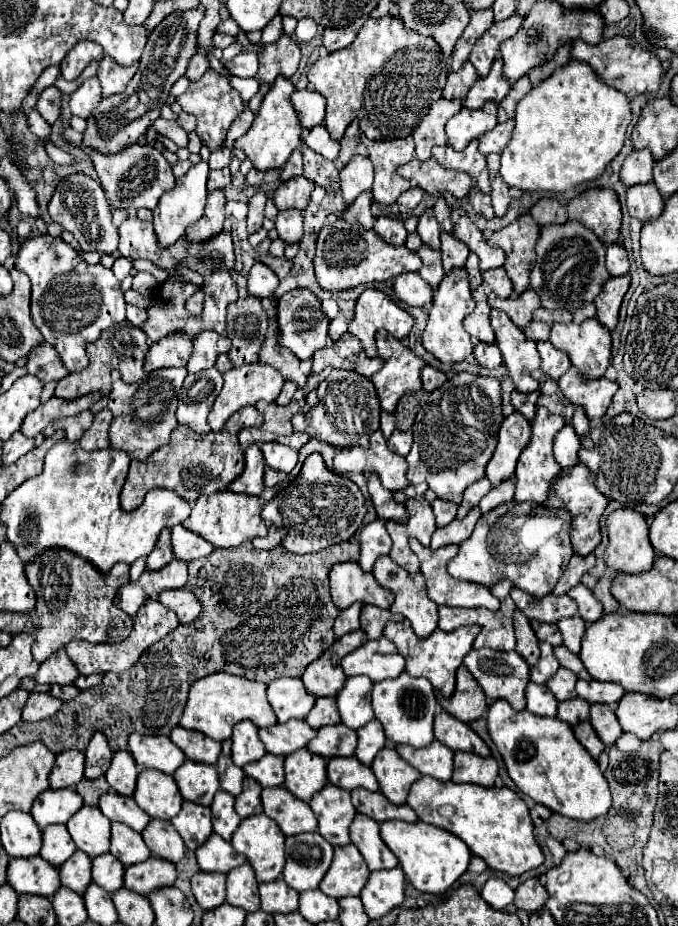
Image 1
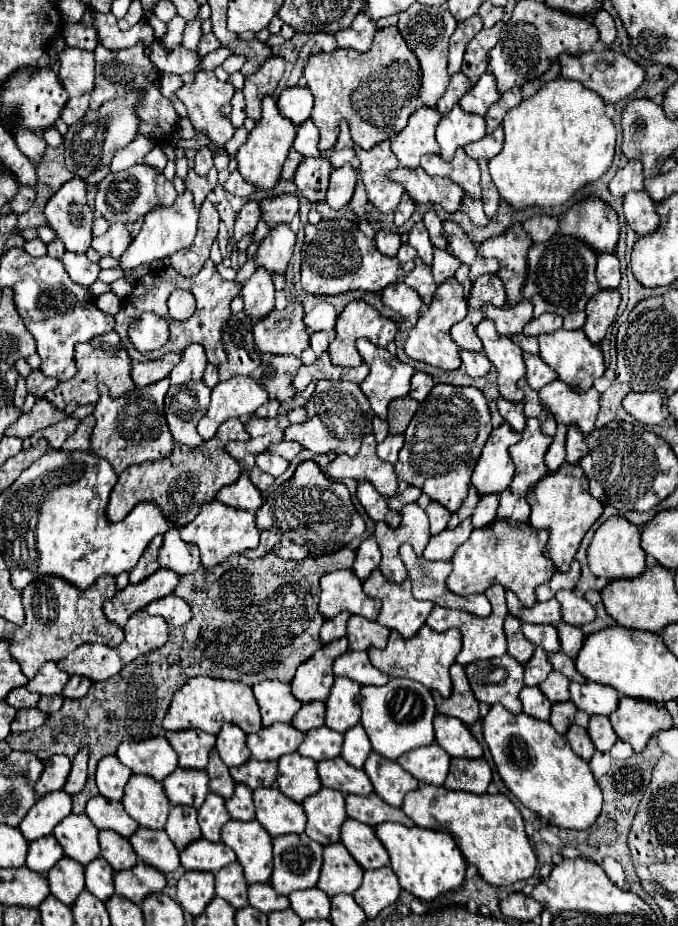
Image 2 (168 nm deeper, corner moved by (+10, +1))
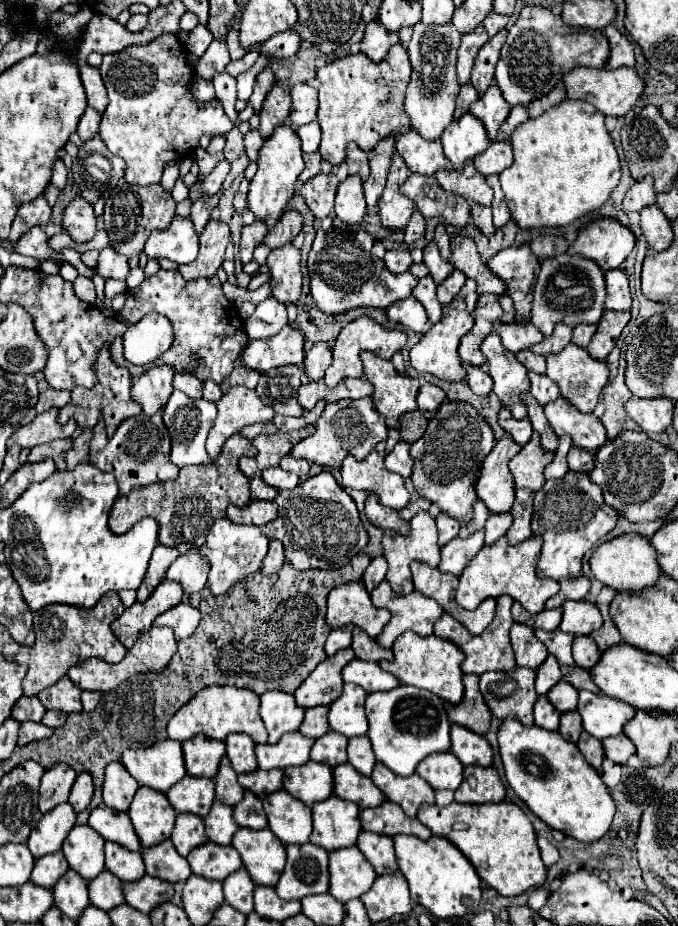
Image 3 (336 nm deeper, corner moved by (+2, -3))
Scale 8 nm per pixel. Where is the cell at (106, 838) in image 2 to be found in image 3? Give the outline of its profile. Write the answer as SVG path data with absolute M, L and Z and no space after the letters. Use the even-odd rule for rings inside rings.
M105 842L105 868L121 882L135 882L145 874L141 852L131 852L113 842Z

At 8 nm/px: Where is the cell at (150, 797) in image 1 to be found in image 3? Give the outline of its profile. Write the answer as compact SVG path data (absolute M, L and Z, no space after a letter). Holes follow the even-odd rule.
M143 786L137 790L131 802L129 818L143 848L167 840L175 826L175 810L167 796Z

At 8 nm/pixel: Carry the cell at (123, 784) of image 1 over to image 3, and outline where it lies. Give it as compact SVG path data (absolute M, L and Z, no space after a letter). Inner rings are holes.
M111 762L105 768L103 802L115 810L129 810L129 804L137 792L137 780L125 770L121 762Z

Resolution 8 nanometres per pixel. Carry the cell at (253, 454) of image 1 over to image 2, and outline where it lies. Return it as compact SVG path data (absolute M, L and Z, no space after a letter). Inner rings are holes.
M243 472L235 484L221 488L221 492L215 498L217 498L217 502L221 502L225 506L241 508L241 510L249 510L249 512L255 512L263 504L263 496L251 484L247 472Z

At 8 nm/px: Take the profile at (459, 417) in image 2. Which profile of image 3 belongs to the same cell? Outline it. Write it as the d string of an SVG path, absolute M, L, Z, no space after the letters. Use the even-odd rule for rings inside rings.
M445 400L439 406L439 412L429 420L425 434L415 444L411 444L411 458L415 462L411 474L413 486L419 496L431 500L441 508L441 514L435 518L439 528L439 546L445 546L449 540L453 540L461 524L471 520L473 504L477 500L475 480L479 476L483 460L495 446L495 436L487 420L481 414L469 416L469 412L471 406L467 402Z

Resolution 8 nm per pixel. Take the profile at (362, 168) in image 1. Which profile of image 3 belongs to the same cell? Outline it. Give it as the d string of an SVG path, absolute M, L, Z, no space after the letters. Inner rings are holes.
M349 176L339 184L335 196L335 216L347 224L359 224L365 216L365 198L359 176Z

